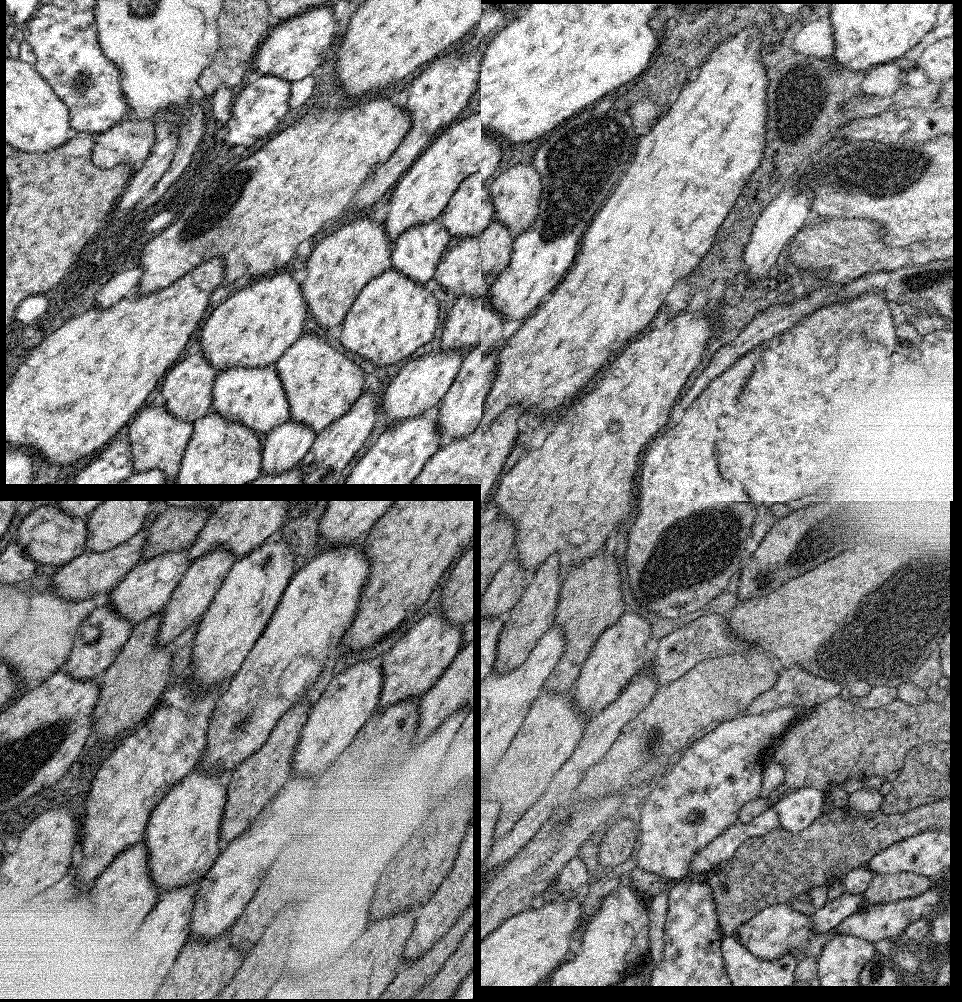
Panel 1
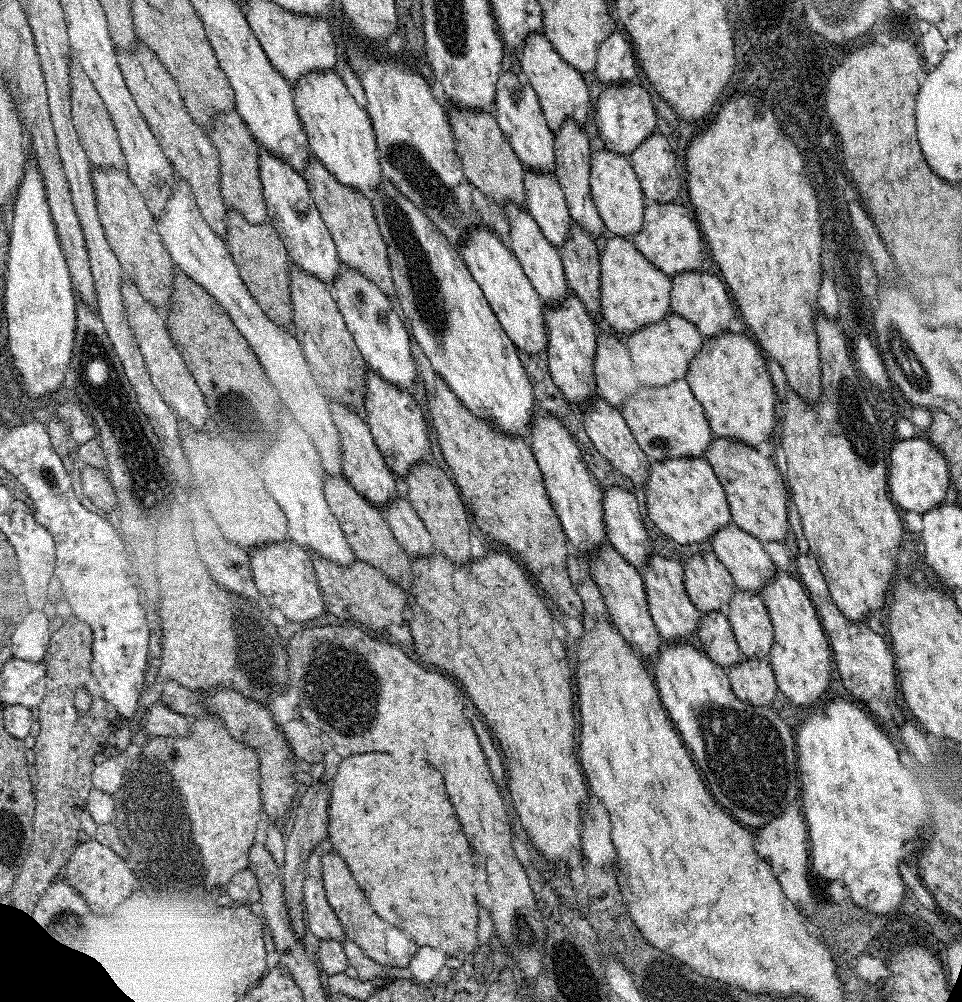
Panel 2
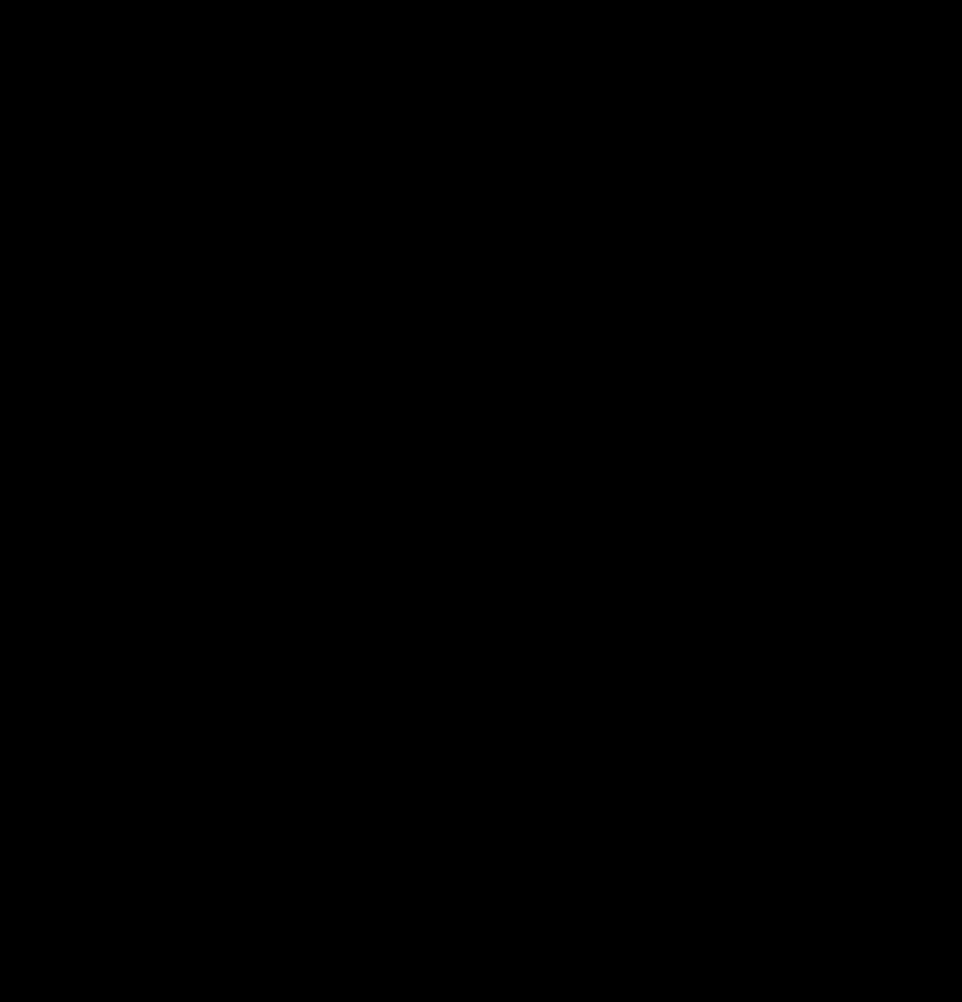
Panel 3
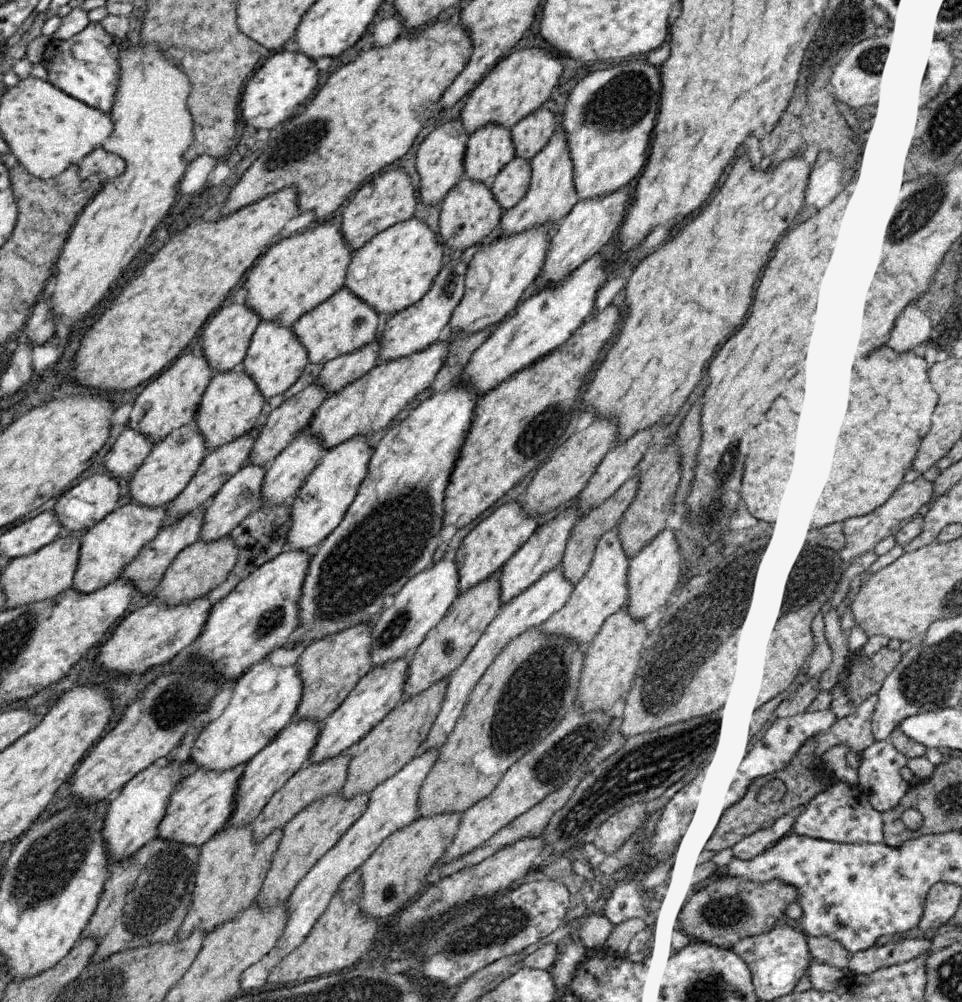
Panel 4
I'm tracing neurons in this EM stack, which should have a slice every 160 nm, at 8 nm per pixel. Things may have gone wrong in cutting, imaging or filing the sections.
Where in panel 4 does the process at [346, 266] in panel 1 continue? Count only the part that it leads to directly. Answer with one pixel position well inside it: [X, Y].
[390, 199]

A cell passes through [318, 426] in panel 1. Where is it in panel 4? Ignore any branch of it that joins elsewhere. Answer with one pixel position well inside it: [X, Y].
[342, 324]

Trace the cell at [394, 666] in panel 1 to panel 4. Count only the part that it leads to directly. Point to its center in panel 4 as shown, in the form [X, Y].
[481, 555]

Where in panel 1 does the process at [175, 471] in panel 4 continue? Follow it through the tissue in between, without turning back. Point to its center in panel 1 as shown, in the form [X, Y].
[122, 517]

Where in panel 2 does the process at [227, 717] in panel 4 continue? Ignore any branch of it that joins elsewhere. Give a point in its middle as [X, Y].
[339, 131]

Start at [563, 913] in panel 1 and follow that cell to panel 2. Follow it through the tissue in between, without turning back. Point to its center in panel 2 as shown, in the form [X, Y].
[39, 299]

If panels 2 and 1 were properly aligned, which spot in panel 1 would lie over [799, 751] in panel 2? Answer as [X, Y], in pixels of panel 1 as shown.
[564, 107]

